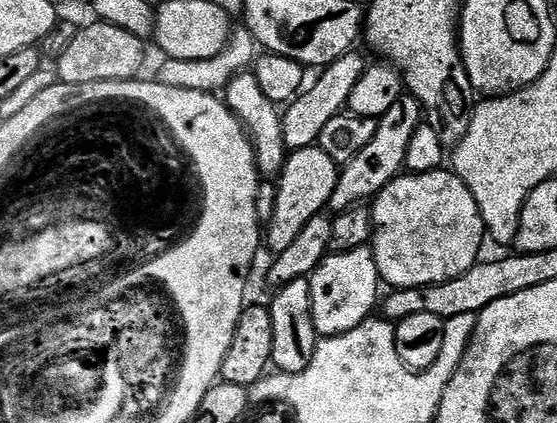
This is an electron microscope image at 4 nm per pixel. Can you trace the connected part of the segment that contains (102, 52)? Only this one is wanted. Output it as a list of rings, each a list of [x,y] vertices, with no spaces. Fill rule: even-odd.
[[[92,22],[89,28],[81,27],[77,31],[74,42],[62,50],[55,61],[56,72],[61,84],[85,84],[86,82],[106,82],[107,80],[135,80],[141,75],[140,67],[144,64],[145,41],[134,38],[130,30],[118,30],[118,26],[103,22]]]

